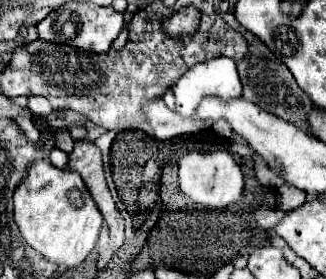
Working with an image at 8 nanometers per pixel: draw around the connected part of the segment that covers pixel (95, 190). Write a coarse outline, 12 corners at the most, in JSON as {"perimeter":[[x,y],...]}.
{"perimeter":[[75,141],[69,169],[83,177],[111,231],[125,241],[125,221],[109,193],[99,147]]}

